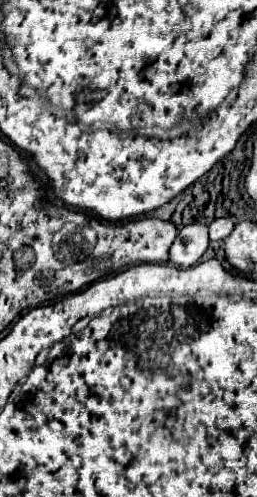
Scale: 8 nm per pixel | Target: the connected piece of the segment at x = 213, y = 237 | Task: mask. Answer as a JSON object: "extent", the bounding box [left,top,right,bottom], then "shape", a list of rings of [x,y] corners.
{"extent":[210,217,234,241],"shape":[[[228,217],[222,219],[214,219],[210,223],[210,241],[224,241],[234,229],[234,221]]]}

